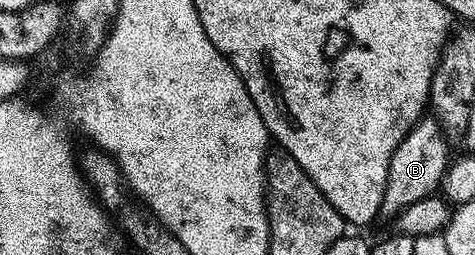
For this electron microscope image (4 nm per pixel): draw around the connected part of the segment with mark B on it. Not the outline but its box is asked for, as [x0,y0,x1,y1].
[380,117,451,217]

